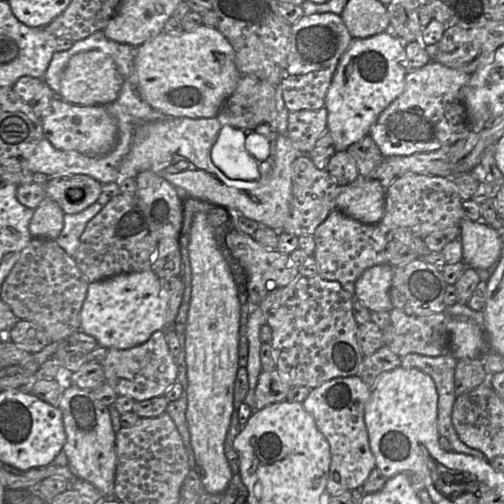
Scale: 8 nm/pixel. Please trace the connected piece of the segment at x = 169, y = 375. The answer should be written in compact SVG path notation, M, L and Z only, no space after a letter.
M163 330L154 332L143 344L129 349L108 349L103 362L106 383L118 396L126 396L134 401L144 401L163 396L177 382L178 368L171 356L166 334Z

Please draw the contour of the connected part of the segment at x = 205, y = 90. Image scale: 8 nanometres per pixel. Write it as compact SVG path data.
M204 24L181 34L162 32L138 46L134 70L137 92L145 102L166 116L189 118L217 116L242 76L231 43L217 28Z

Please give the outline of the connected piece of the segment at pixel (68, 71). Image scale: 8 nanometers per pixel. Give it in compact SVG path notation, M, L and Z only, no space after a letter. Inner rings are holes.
M90 50L74 55L62 73L57 97L82 105L107 105L115 101L120 93L123 78L119 74L113 59L99 50Z

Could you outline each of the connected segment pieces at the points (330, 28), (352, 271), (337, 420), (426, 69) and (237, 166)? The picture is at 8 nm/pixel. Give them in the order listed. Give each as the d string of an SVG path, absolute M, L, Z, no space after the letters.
M334 13L304 15L291 27L291 46L281 86L289 111L318 110L325 106L327 91L337 65L353 41L341 17Z
M333 210L316 228L313 256L318 265L318 275L329 281L338 281L343 289L354 297L355 283L362 273L376 265L387 265L386 247L389 242L379 224L361 223L340 210Z
M349 376L334 378L312 389L302 402L304 409L314 418L318 430L329 443L331 463L326 491L330 496L361 489L376 468L364 420L365 406L370 396L370 388L359 376Z
M436 61L408 72L402 94L378 117L370 128L369 135L378 145L382 155L409 156L451 146L471 132L462 89L468 84L471 74L448 68Z
M229 125L222 126L211 150L212 162L229 178L258 180L261 162L248 151L248 135Z

